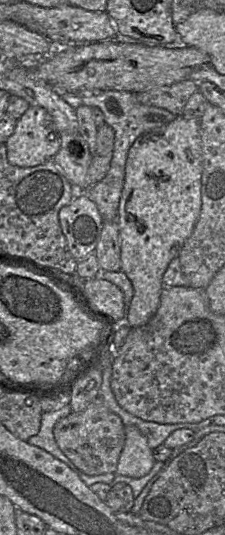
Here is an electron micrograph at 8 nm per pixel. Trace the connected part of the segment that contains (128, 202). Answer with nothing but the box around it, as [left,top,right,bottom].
[117,115,202,328]

